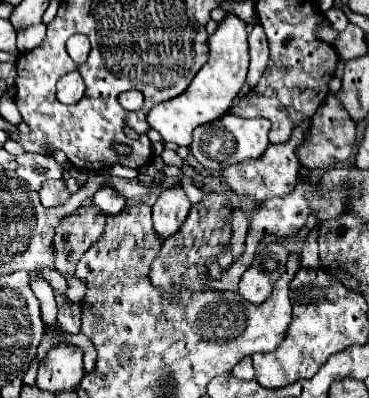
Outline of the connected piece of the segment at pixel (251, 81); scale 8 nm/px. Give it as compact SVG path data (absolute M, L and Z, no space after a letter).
M257 23L253 25L251 33L249 33L249 55L251 55L251 63L249 63L249 73L247 73L247 85L253 87L269 61L269 45L267 45L267 37L263 27Z

